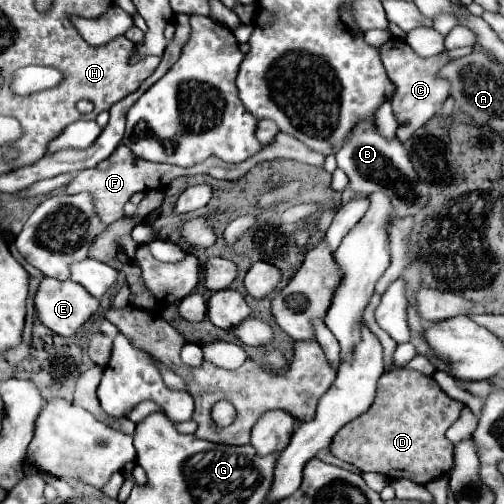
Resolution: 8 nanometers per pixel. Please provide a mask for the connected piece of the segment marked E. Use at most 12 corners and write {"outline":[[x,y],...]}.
{"outline":[[43,279],[37,317],[71,337],[99,309],[75,281]]}

